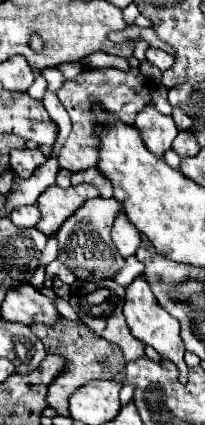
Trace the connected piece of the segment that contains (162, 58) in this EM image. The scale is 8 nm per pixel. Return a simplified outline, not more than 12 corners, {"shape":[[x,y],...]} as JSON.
{"shape":[[149,46],[145,56],[161,72],[173,66],[173,56]]}

